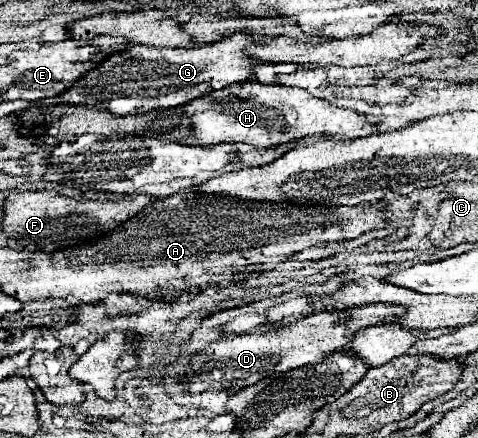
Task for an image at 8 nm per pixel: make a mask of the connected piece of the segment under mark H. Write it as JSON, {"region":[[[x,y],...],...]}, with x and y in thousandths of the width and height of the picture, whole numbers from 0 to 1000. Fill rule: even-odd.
{"region":[[[517,187],[517,196],[475,196],[467,205],[454,205],[450,215],[395,233],[374,251],[383,251],[400,269],[404,279],[400,311],[408,315],[412,329],[425,333],[446,333],[467,324],[475,329],[513,324],[538,338],[567,338],[655,306],[680,306],[705,320],[738,320],[785,306],[785,283],[768,279],[759,260],[743,251],[705,247],[684,228],[651,219],[642,205],[584,196],[584,192],[559,196],[542,187]]]}

